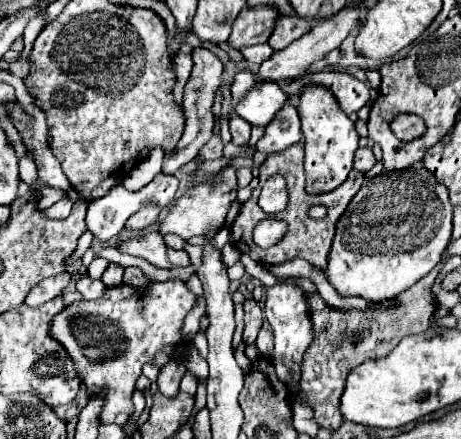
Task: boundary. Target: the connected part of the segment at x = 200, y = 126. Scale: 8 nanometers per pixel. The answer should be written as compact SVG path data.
M194 49L192 53L193 68L192 75L186 83L184 89L184 115L186 115L186 131L180 139L180 143L174 147L174 151L168 153L168 157L164 157L162 163L162 173L176 173L182 165L186 165L188 161L192 161L198 151L202 149L202 145L212 137L212 129L214 129L214 115L212 115L212 103L214 103L214 93L218 91L220 83L222 83L223 64L217 56L206 49Z

